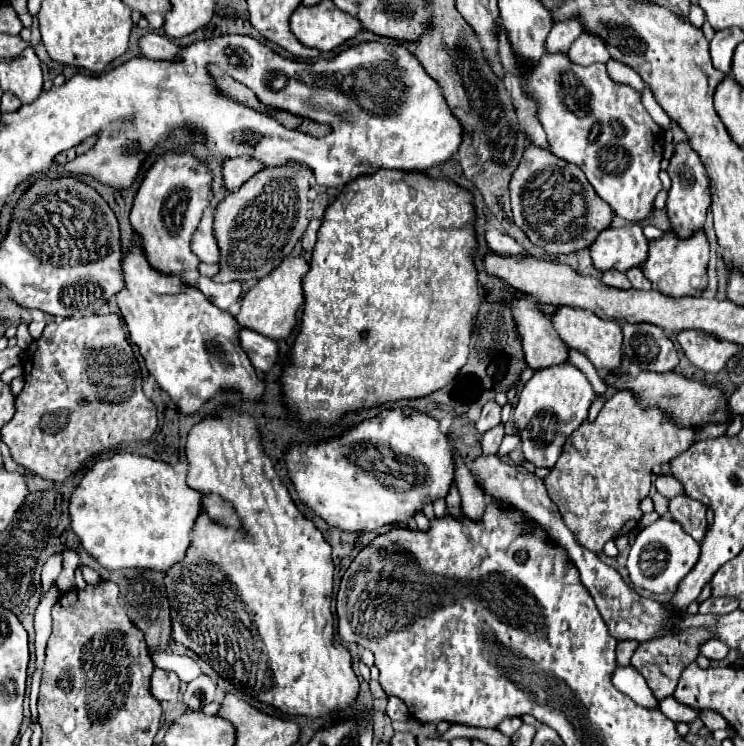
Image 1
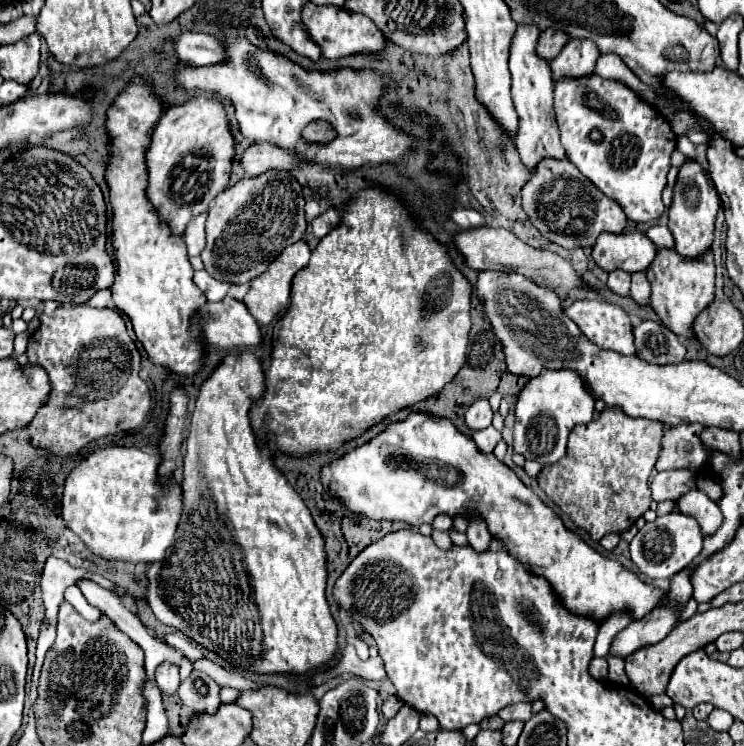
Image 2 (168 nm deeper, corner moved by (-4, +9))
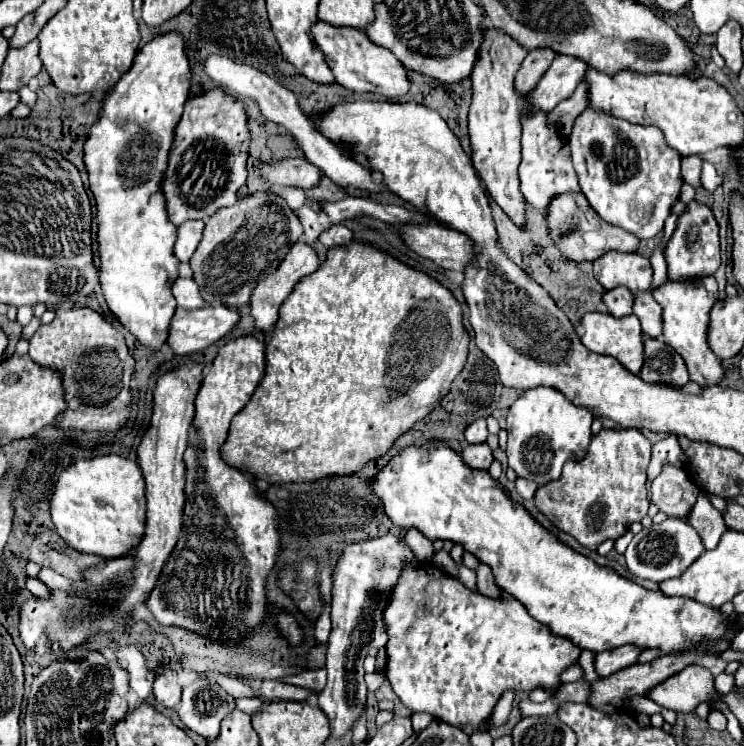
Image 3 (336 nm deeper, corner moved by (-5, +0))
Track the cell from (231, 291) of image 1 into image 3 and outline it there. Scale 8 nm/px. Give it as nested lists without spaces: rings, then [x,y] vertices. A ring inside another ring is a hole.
[[[181,277],[175,279],[175,283],[171,285],[171,293],[175,295],[175,301],[177,301],[179,307],[197,309],[197,307],[205,305],[205,301],[201,299],[199,289],[193,283],[193,279],[181,279]]]

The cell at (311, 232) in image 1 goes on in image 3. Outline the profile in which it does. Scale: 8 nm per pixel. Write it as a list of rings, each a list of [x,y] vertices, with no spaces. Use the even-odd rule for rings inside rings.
[[[333,225],[333,227],[329,227],[327,231],[321,233],[319,241],[329,249],[331,247],[341,247],[341,245],[349,245],[353,241],[353,233],[345,225]]]

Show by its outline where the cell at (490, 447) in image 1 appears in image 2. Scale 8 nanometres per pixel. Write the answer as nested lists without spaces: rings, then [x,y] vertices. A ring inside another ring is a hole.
[[[488,426],[488,428],[478,430],[478,432],[472,434],[472,440],[476,442],[476,446],[478,446],[480,452],[492,452],[500,438],[502,438],[502,434],[494,426]]]

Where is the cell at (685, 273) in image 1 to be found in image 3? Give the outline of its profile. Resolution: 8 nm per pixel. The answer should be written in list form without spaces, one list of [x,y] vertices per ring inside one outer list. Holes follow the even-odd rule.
[[[703,277],[699,281],[667,281],[663,287],[653,291],[653,297],[663,307],[663,341],[683,357],[691,381],[701,387],[717,385],[725,377],[725,369],[707,343],[709,311],[717,301],[715,277]]]

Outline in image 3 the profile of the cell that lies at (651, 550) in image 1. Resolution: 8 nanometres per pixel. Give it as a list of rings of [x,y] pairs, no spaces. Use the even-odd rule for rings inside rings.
[[[667,517],[663,523],[653,525],[649,529],[643,529],[633,537],[625,551],[625,563],[627,571],[635,577],[649,579],[655,583],[661,583],[665,579],[679,577],[701,553],[705,551],[699,533],[685,521],[685,519],[675,519]]]

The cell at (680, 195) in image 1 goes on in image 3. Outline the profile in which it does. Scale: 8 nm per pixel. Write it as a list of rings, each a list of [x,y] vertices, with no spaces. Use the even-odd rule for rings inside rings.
[[[693,201],[679,217],[673,237],[667,241],[667,277],[675,281],[693,281],[713,275],[721,265],[719,259],[719,227],[709,207]]]

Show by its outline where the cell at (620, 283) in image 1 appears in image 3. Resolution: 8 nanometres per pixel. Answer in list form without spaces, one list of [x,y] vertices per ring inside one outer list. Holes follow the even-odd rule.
[[[615,287],[611,291],[603,293],[603,303],[607,307],[607,313],[615,317],[627,317],[631,315],[633,307],[633,293],[627,291],[627,287]]]

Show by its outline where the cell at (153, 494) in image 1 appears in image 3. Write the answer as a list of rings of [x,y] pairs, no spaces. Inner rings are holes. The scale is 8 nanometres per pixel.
[[[101,455],[75,461],[59,475],[49,499],[53,527],[75,551],[115,559],[137,547],[145,531],[145,497],[141,493],[145,493],[145,479],[131,459]]]

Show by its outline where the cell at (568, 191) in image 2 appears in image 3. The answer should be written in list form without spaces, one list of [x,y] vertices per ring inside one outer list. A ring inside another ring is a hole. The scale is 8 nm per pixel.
[[[567,193],[555,197],[549,205],[547,221],[549,221],[551,239],[555,241],[557,249],[571,261],[595,261],[607,251],[635,253],[639,247],[639,239],[635,239],[635,235],[599,219],[599,215],[595,215],[591,205],[587,203],[585,195],[579,193]]]

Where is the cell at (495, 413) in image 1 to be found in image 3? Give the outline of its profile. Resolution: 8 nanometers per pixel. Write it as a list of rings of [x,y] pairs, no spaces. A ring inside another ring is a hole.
[[[477,419],[475,423],[471,423],[465,431],[465,441],[471,443],[471,445],[477,445],[477,443],[485,443],[487,439],[487,425],[485,425],[485,419]]]

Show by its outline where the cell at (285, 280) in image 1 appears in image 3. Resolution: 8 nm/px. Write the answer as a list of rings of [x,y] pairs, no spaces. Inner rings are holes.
[[[299,241],[295,243],[295,247],[291,247],[291,251],[285,255],[283,263],[277,267],[275,273],[271,273],[267,279],[259,281],[259,285],[255,287],[253,295],[251,295],[251,315],[255,317],[255,327],[261,329],[261,331],[267,331],[271,329],[275,323],[277,323],[277,313],[279,313],[279,307],[281,303],[285,301],[285,297],[293,291],[293,287],[299,283],[301,277],[305,275],[311,275],[319,269],[319,259],[317,259],[317,253],[313,247],[309,247],[307,243]]]

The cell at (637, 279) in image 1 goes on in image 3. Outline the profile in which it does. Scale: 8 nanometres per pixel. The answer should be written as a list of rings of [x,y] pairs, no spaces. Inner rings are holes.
[[[643,291],[643,293],[637,293],[635,295],[633,313],[641,321],[645,335],[649,335],[653,339],[661,339],[663,337],[661,307],[659,307],[659,303],[653,299],[653,295],[649,291]]]

